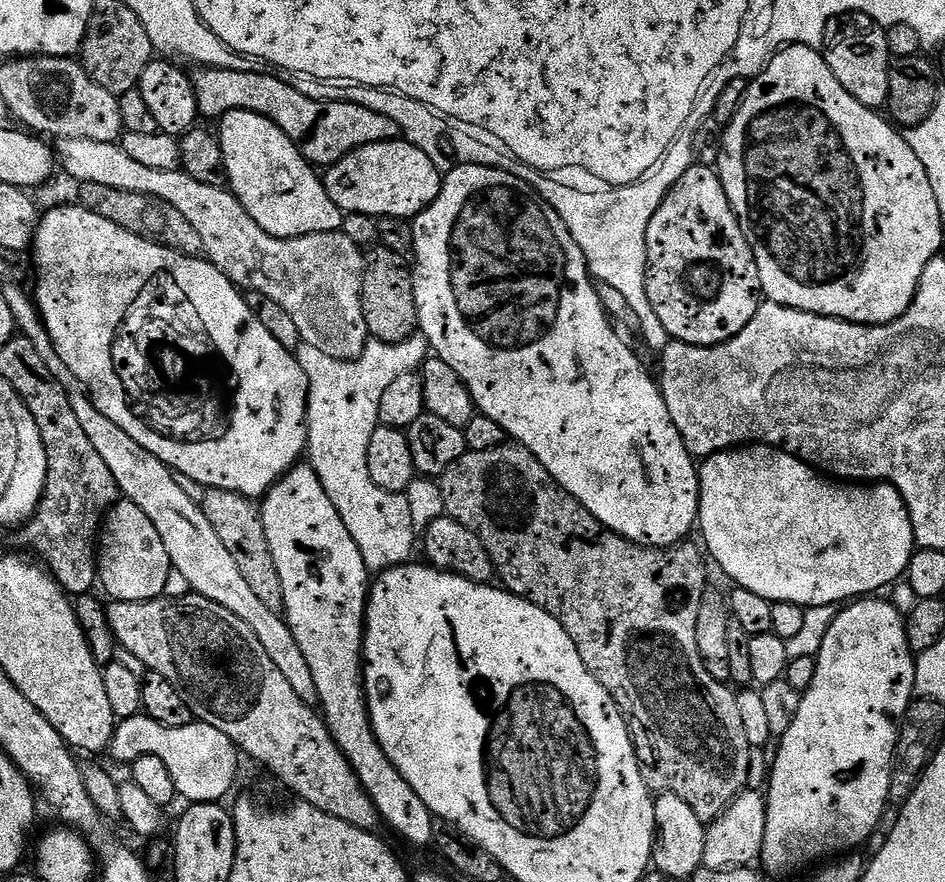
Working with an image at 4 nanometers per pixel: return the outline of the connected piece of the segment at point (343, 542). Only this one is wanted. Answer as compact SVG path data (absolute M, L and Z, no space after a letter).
M301 462L281 476L276 485L262 497L259 507L270 551L274 556L274 566L282 582L282 615L310 665L310 674L314 674L318 708L334 742L350 762L354 774L358 774L366 794L370 794L381 821L385 825L389 824L406 843L416 848L423 844L431 845L433 814L426 802L422 802L422 798L410 790L410 782L398 774L390 758L386 758L368 713L368 697L364 695L364 616L368 612L370 573L366 562L362 562L362 550L358 550L354 538L350 538L346 522L342 522L338 510L334 510L334 502L330 502L326 490L322 490L322 482L318 482L318 474L311 463Z

